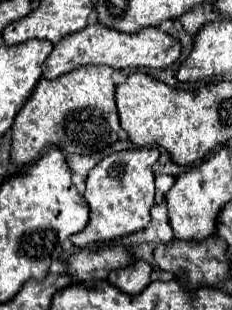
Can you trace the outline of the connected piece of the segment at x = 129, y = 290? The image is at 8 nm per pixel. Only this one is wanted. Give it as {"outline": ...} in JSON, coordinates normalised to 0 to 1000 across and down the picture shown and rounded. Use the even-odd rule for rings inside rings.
{"outline":[[[578,839],[543,865],[491,871],[466,890],[466,910],[543,948],[603,948],[647,916],[647,884],[655,884],[655,858],[638,845]]]}

